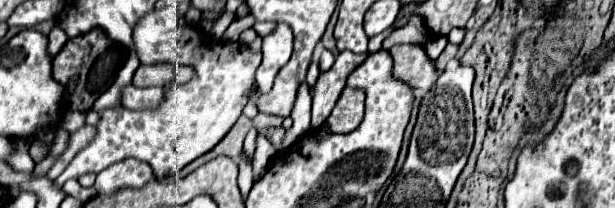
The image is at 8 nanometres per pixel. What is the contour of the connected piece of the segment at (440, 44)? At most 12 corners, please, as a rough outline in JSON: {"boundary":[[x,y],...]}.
{"boundary":[[434,36],[423,45],[436,60],[447,44],[446,36]]}

